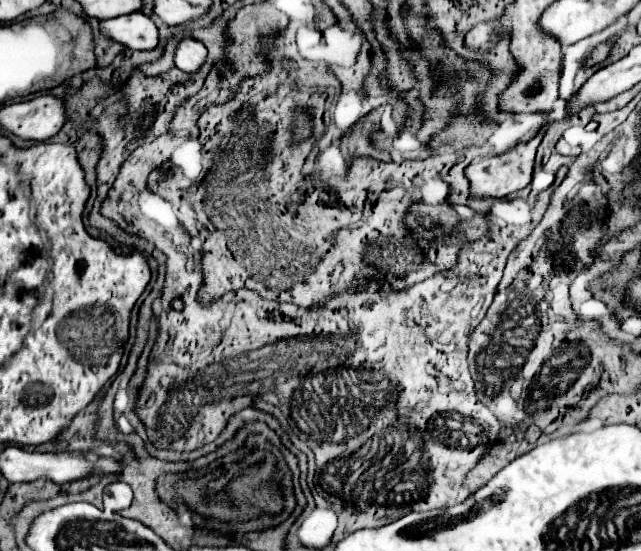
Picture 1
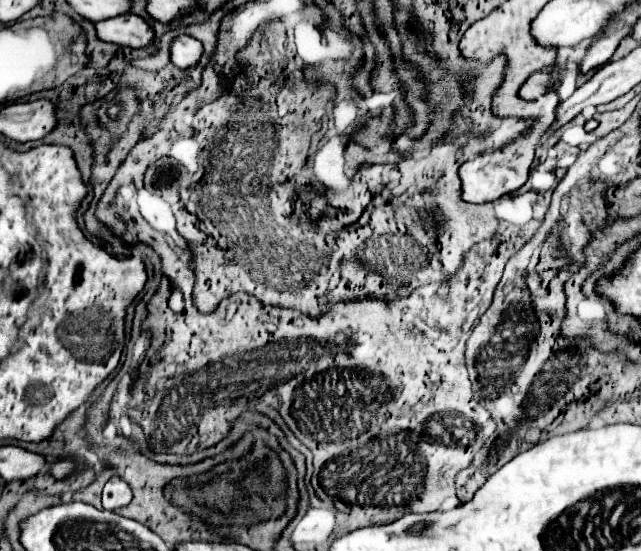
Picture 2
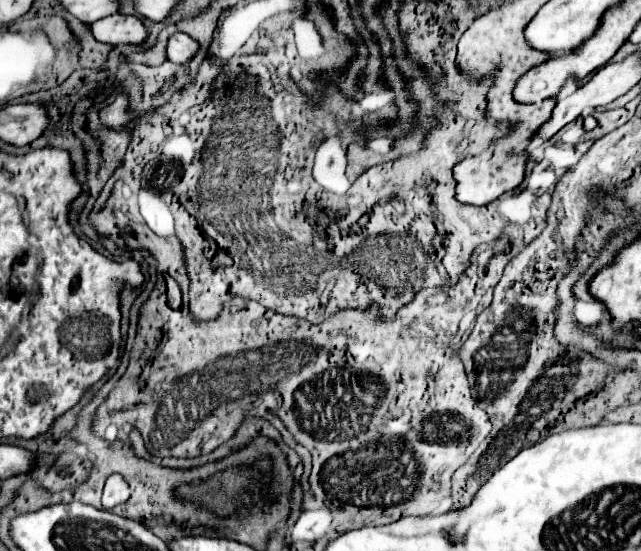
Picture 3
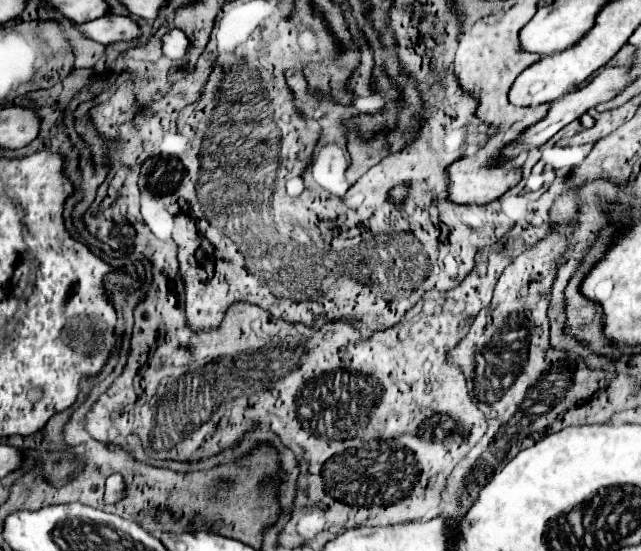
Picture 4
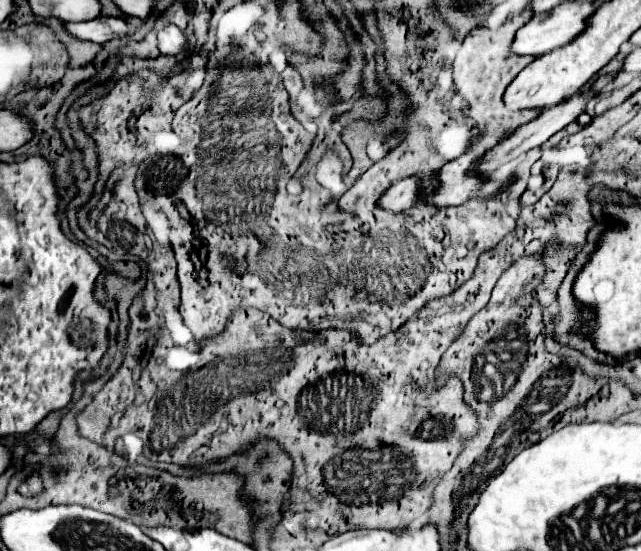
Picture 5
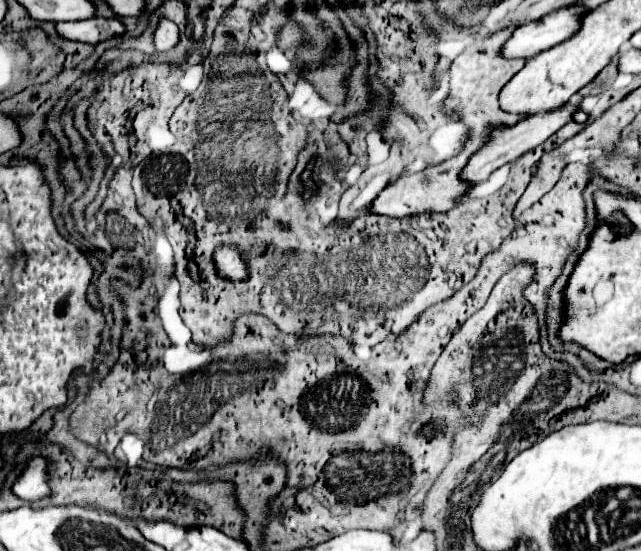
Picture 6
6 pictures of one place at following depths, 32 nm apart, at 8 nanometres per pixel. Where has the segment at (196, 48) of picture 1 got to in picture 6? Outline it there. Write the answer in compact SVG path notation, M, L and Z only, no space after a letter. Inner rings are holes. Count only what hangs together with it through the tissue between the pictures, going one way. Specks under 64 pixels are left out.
M160 18L156 30L154 30L154 46L156 50L170 50L178 42L178 26L170 22L168 18Z

